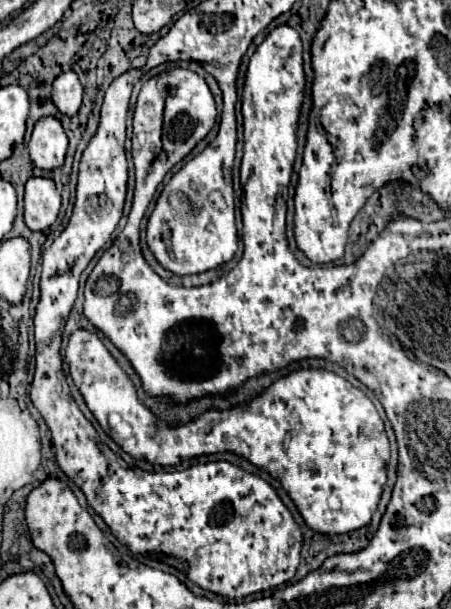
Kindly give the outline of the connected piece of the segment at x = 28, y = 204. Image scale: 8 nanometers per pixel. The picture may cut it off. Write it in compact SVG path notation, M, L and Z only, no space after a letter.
M29 178L25 184L25 224L33 232L47 230L59 214L61 196L49 178Z

